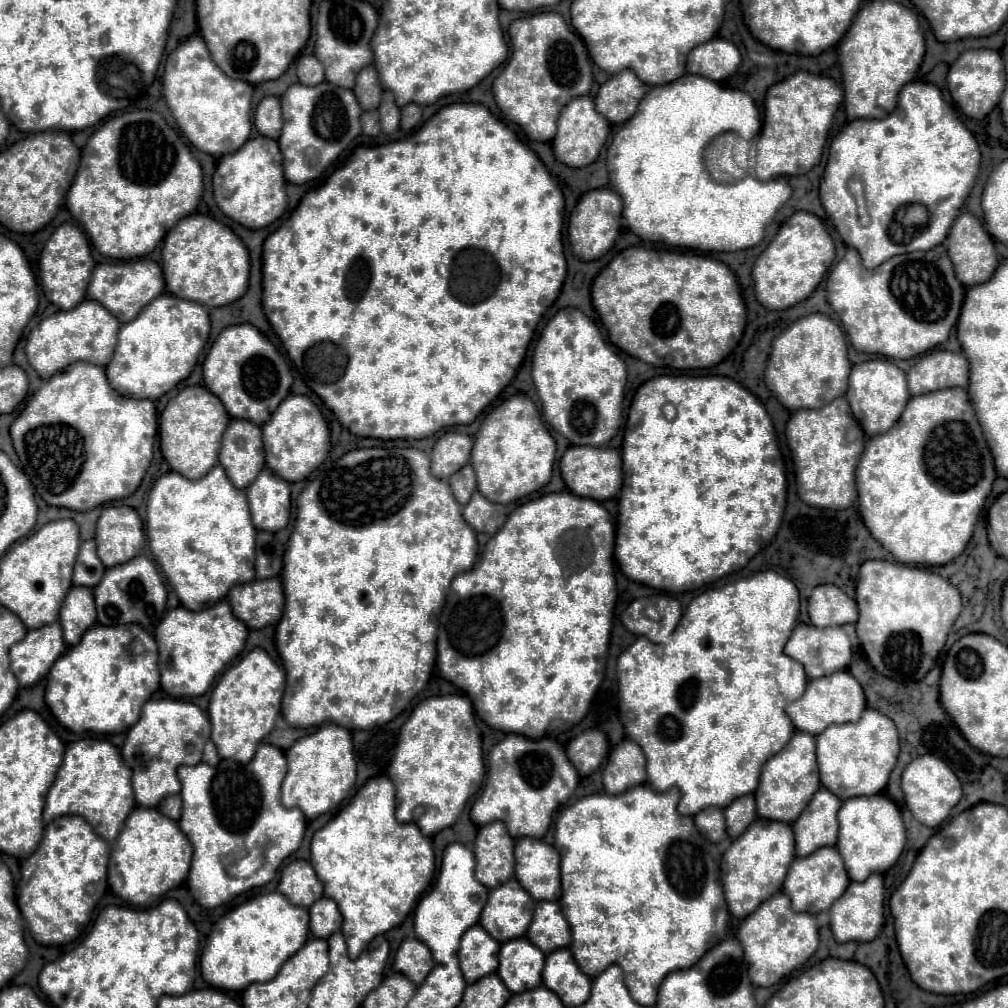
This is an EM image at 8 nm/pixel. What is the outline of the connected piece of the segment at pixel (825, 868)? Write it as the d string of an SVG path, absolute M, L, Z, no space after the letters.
M823 846L815 850L813 854L805 858L795 858L789 866L789 872L785 876L783 890L789 894L793 902L793 910L797 912L809 912L809 914L819 914L821 910L827 910L843 892L845 886L849 884L849 876L845 872L845 866L841 862L841 856L833 846Z

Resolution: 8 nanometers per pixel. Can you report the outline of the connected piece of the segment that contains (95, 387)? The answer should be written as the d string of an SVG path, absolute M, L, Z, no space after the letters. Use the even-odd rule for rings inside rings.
M73 362L63 372L55 374L49 380L45 380L43 386L29 398L29 402L25 404L25 408L21 410L21 414L17 416L17 420L11 424L11 440L13 440L15 452L19 456L23 472L29 476L33 488L51 506L61 506L61 508L69 508L69 510L81 510L81 512L97 508L97 506L101 506L105 502L111 502L111 500L127 498L127 496L131 496L139 488L139 484L141 484L141 480L145 476L145 470L149 468L149 462L153 458L155 436L157 436L157 412L155 412L155 404L151 400L135 400L135 398L125 398L125 396L117 394L109 386L105 370L101 366L95 366L95 364L89 364L89 362Z

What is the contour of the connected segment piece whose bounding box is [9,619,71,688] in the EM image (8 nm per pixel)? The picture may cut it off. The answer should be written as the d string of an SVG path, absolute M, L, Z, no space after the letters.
M59 619L43 628L29 630L27 636L13 644L9 650L11 670L21 686L33 686L47 676L53 662L67 651L71 644L65 642Z

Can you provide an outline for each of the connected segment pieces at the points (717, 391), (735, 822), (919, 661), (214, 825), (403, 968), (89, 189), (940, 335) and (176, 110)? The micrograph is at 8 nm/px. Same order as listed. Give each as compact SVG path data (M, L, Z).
M661 375L647 380L635 392L635 398L629 406L621 456L623 456L623 488L621 488L621 498L619 498L615 560L621 566L623 574L639 584L645 584L645 586L661 590L661 592L673 592L673 594L699 590L723 576L733 574L733 572L741 570L743 566L747 566L747 562L761 548L765 548L771 542L771 538L775 536L775 532L781 524L787 488L785 488L785 474L783 474L783 458L777 448L771 418L769 418L765 406L757 400L757 396L731 378L713 375Z
M751 794L735 798L725 810L725 824L727 824L727 836L737 838L753 820L755 820L755 800Z
M867 560L857 574L857 636L871 666L895 682L919 682L935 664L961 612L959 590L943 576L899 562Z
M261 744L253 760L247 764L223 760L215 768L205 762L179 766L177 776L183 786L183 812L179 818L179 828L193 844L193 862L187 876L187 886L195 902L203 908L217 908L251 888L271 882L279 866L301 846L305 834L305 816L299 808L281 806L281 782L285 774L285 754L281 748L271 744Z
M409 938L399 946L393 968L395 972L405 974L413 984L419 986L429 974L429 970L433 970L433 966L435 962L433 956L429 954L429 948L421 940Z
M135 110L107 120L87 140L77 176L67 192L67 208L83 226L95 250L107 258L131 260L151 254L167 230L195 212L203 194L203 172L181 136L153 110Z
M935 246L927 252L909 252L893 256L873 270L863 268L863 264L859 264L861 258L857 250L849 248L843 260L837 262L827 276L827 300L831 308L839 314L839 320L845 326L855 350L907 360L931 350L937 344L943 344L949 338L949 332L959 318L965 288L961 286L961 282L957 282L947 250L943 246Z
M201 36L187 38L165 60L163 98L181 132L201 152L225 156L247 142L251 134L251 94L249 82L229 78L211 60Z

